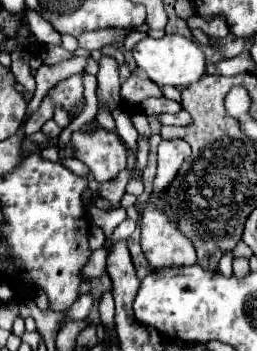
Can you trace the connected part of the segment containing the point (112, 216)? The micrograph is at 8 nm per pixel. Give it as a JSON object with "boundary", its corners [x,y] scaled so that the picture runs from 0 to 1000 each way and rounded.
{"boundary":[[[354,587],[342,601],[342,615],[354,638],[381,644],[409,661],[412,684],[401,698],[405,707],[432,707],[428,672],[440,655],[482,627],[498,621],[490,598],[479,590],[432,598],[397,598],[374,587]]]}

